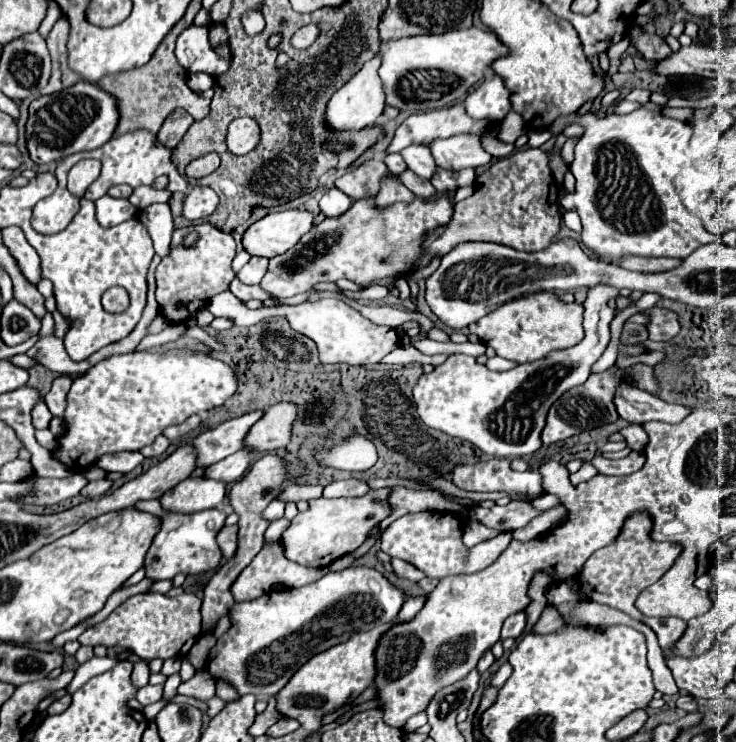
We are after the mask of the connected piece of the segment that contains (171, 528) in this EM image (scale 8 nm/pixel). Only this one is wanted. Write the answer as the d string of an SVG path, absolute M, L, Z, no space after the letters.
M159 499L140 501L135 508L151 513L162 520L160 533L154 537L152 547L146 553L146 563L144 563L146 577L152 577L154 581L174 579L174 575L180 571L186 571L188 575L200 575L206 571L214 571L220 565L222 551L216 545L216 533L222 529L226 521L224 511L208 509L192 515L165 513Z

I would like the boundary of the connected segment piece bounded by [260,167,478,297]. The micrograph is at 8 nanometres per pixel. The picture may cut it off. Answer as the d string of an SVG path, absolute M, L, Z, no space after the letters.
M438 167L430 179L436 189L434 199L414 197L410 203L394 203L386 209L376 209L374 199L354 201L344 215L326 217L292 249L272 257L260 287L274 297L294 297L324 281L334 283L338 279L350 279L360 287L370 287L374 281L406 275L408 269L412 269L412 257L420 253L420 243L424 243L426 233L452 221L454 203L448 193L474 185L476 177L476 169L460 169L456 173Z

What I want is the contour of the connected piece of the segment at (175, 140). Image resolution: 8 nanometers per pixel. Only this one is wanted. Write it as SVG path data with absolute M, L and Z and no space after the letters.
M176 109L174 113L170 113L170 115L166 117L166 121L164 121L164 125L160 127L160 131L156 133L156 137L158 137L158 141L160 141L164 147L174 149L174 147L180 143L180 139L184 137L184 133L188 131L188 127L190 127L192 123L194 123L194 119L192 119L192 115L188 115L188 111Z

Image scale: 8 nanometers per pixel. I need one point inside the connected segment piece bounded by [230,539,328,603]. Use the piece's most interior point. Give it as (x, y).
(270, 566)

